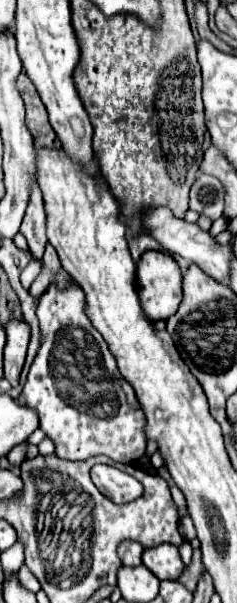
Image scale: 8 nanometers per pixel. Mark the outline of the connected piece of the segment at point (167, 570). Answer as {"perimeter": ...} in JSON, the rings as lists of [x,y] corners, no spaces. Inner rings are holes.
{"perimeter":[[[159,544],[155,548],[147,548],[143,552],[143,564],[159,580],[177,580],[185,568],[177,546],[171,546],[171,544]]]}

